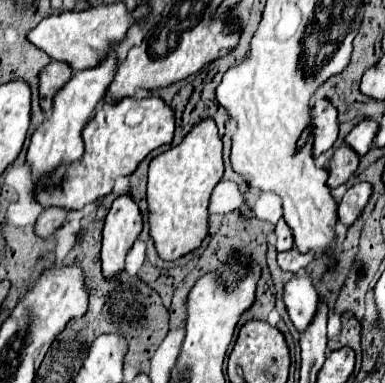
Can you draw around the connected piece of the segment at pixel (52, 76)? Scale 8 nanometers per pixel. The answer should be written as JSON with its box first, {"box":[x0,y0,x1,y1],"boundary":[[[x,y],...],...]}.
{"box":[41,61,73,117],"boundary":[[[51,61],[51,65],[47,65],[47,69],[43,69],[41,73],[41,107],[45,111],[45,115],[49,117],[53,111],[53,97],[61,91],[61,87],[73,77],[73,69],[67,63],[59,63],[59,61]]]}

